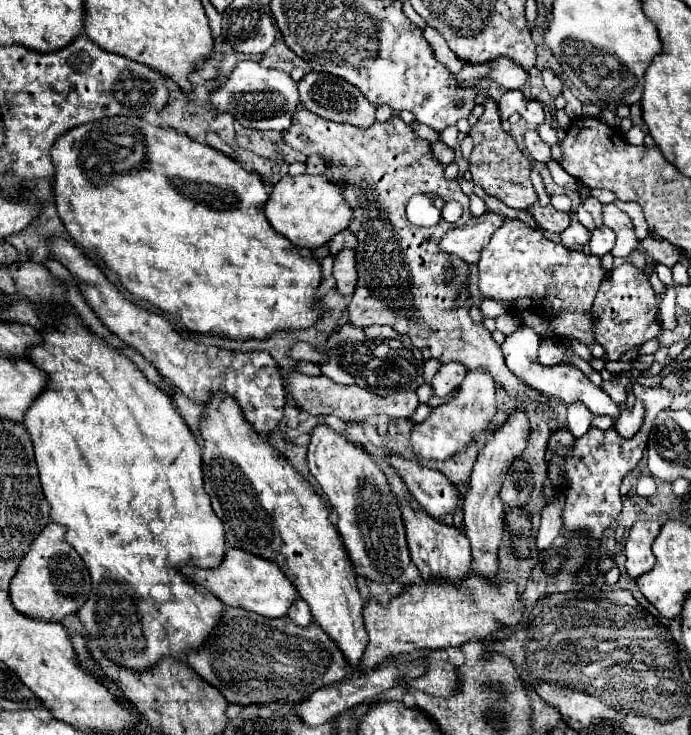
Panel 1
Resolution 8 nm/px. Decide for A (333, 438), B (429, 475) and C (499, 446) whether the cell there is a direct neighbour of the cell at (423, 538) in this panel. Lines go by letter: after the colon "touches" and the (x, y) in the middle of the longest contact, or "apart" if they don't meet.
A: touches (404, 530)
B: touches (428, 513)
C: touches (470, 550)

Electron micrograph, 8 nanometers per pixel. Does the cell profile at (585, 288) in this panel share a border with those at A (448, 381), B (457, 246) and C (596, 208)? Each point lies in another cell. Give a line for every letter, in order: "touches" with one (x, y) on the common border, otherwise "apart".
A: apart
B: touches (489, 240)
C: apart

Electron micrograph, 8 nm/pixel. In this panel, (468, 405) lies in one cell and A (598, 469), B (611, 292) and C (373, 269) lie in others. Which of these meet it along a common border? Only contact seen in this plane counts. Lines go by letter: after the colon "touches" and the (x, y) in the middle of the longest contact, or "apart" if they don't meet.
A: apart
B: apart
C: touches (486, 370)

